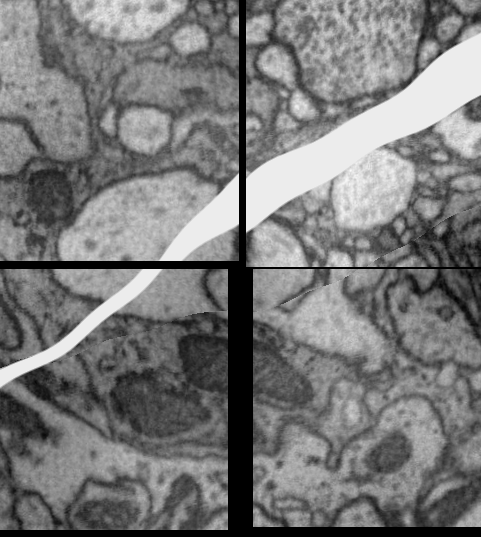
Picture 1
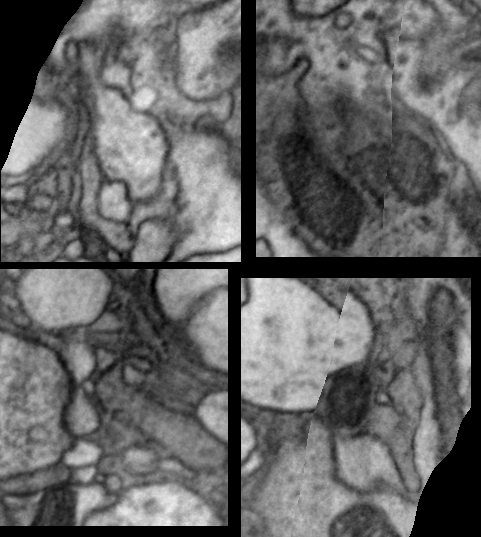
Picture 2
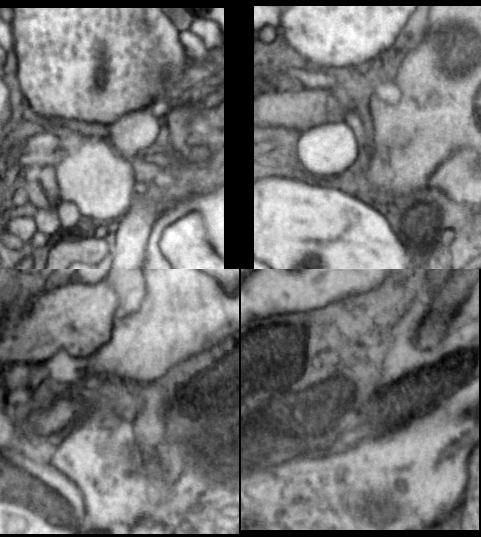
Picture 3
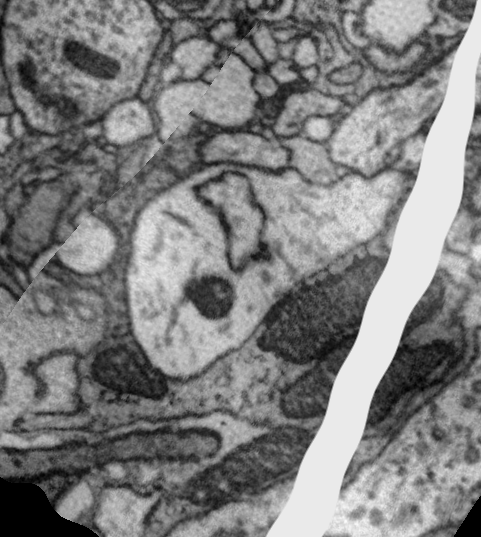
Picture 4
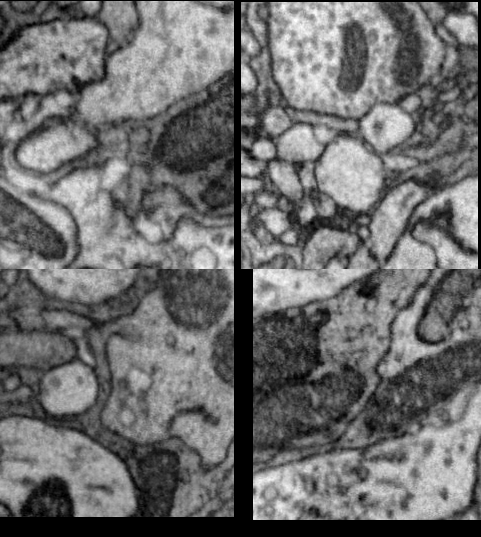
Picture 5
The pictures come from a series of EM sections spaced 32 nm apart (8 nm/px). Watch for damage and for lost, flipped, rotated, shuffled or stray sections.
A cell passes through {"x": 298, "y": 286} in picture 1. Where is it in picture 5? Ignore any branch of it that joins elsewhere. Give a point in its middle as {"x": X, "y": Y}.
{"x": 451, "y": 260}

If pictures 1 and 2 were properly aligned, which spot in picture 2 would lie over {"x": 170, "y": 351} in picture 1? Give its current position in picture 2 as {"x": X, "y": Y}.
{"x": 361, "y": 236}

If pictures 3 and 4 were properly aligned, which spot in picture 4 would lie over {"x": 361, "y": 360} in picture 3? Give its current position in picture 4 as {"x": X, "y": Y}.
{"x": 258, "y": 405}

